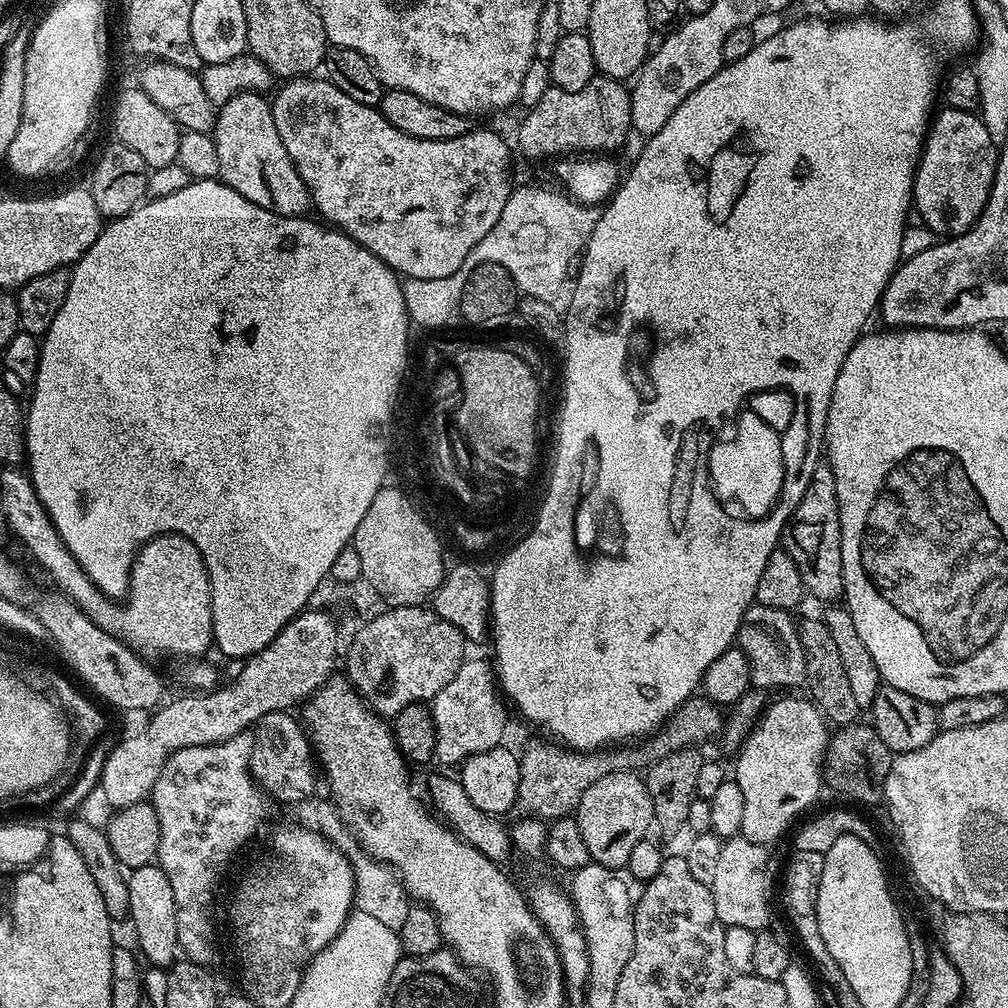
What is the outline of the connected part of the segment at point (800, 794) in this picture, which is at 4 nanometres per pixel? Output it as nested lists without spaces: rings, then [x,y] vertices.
[[[784,694],[781,700],[776,700],[764,708],[762,715],[756,720],[754,727],[747,733],[746,739],[743,741],[742,747],[739,749],[740,757],[736,760],[736,772],[734,772],[734,779],[738,782],[738,786],[742,786],[742,798],[746,798],[744,817],[742,817],[742,830],[740,835],[746,837],[750,842],[758,842],[765,846],[771,845],[771,840],[776,840],[788,827],[793,827],[792,819],[795,818],[799,812],[804,812],[816,799],[820,796],[820,788],[822,789],[822,765],[824,762],[824,755],[828,749],[828,742],[830,739],[830,724],[820,715],[820,709],[812,703],[811,699],[804,700],[800,694]]]

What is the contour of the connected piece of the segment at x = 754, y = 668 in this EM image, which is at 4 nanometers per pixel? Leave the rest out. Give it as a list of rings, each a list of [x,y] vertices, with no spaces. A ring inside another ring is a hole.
[[[753,602],[746,610],[744,621],[740,624],[740,635],[738,646],[746,654],[750,666],[750,678],[757,689],[784,688],[780,690],[796,690],[796,688],[807,681],[806,654],[800,641],[800,630],[798,620],[795,620],[793,613],[789,610],[778,610],[774,606],[762,606]]]

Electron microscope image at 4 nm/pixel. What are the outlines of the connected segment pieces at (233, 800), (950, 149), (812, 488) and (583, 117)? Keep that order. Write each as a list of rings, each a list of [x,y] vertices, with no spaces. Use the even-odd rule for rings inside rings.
[[[245,734],[235,736],[226,742],[217,744],[207,744],[206,746],[190,746],[183,748],[169,756],[165,762],[163,770],[158,774],[158,782],[152,787],[150,793],[150,803],[160,819],[160,837],[158,838],[158,850],[156,851],[155,863],[159,864],[161,870],[170,878],[174,886],[174,906],[176,907],[176,917],[178,918],[178,942],[180,943],[179,951],[187,959],[193,960],[195,964],[211,965],[211,960],[216,956],[216,944],[212,941],[212,895],[216,892],[216,883],[220,880],[220,875],[224,872],[224,867],[231,862],[236,856],[239,848],[244,848],[256,836],[256,831],[264,824],[264,819],[268,816],[269,797],[260,785],[249,768],[251,762],[252,736]]]
[[[947,106],[941,109],[941,112],[939,109],[931,117],[928,134],[924,137],[924,151],[920,153],[916,176],[912,179],[912,198],[915,215],[917,212],[921,216],[919,219],[922,224],[941,237],[951,238],[969,232],[976,225],[976,219],[982,214],[994,182],[998,145],[990,140],[990,133],[976,112]]]
[[[821,462],[806,486],[802,502],[793,514],[787,539],[792,539],[790,551],[798,570],[802,574],[807,595],[817,596],[824,602],[836,602],[844,595],[844,575],[842,574],[842,550],[840,549],[840,511],[838,510],[838,486],[834,482],[834,470],[827,462]]]
[[[597,76],[582,90],[562,90],[555,86],[548,86],[548,89],[536,100],[536,105],[524,116],[520,124],[520,148],[536,160],[539,156],[552,156],[557,154],[612,154],[615,148],[620,148],[627,138],[628,132],[633,131],[632,115],[630,114],[630,102],[632,101],[631,91],[621,81],[612,80],[608,76]]]

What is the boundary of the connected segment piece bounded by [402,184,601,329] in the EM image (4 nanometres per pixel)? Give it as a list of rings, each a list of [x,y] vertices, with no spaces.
[[[532,184],[513,187],[502,218],[494,222],[494,230],[466,254],[466,262],[462,262],[454,274],[446,274],[446,278],[407,278],[403,281],[404,297],[414,324],[419,329],[440,328],[452,315],[455,317],[466,278],[477,264],[497,264],[505,268],[513,285],[524,296],[559,301],[564,283],[570,280],[569,263],[588,247],[588,239],[600,214],[599,207],[580,204],[560,190],[535,188]]]

